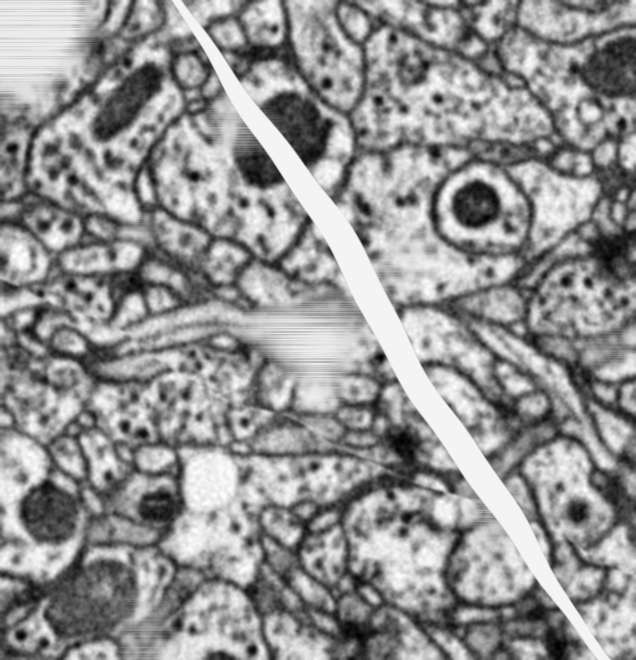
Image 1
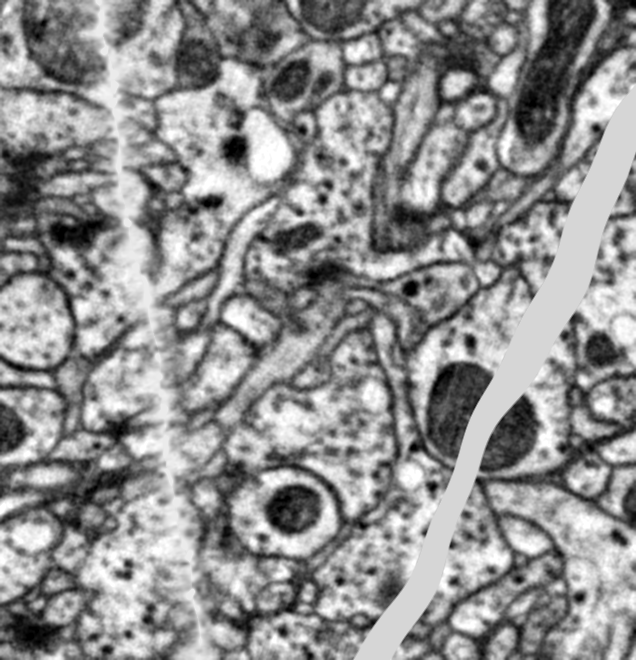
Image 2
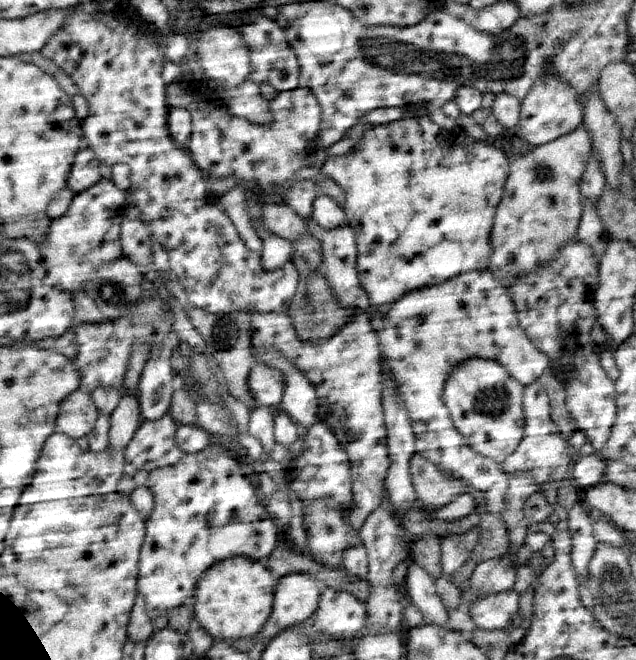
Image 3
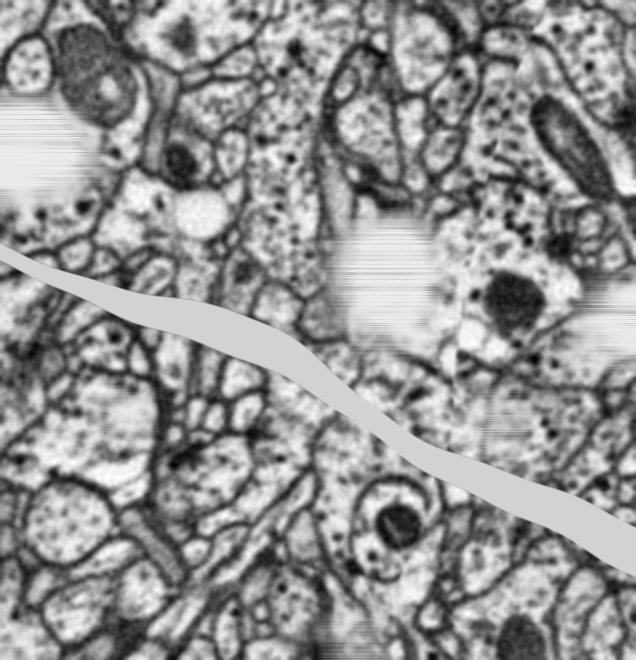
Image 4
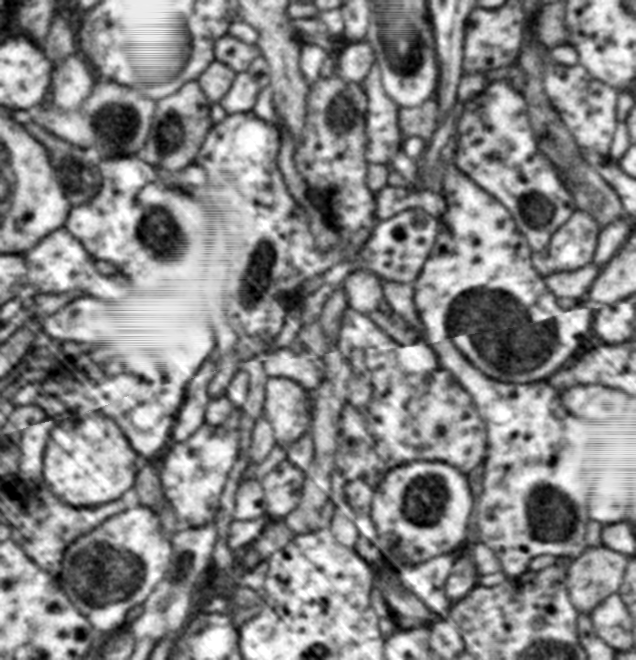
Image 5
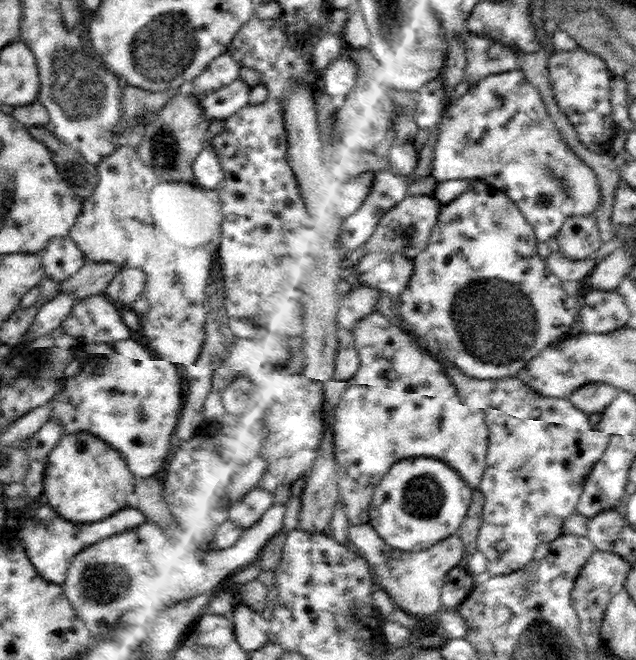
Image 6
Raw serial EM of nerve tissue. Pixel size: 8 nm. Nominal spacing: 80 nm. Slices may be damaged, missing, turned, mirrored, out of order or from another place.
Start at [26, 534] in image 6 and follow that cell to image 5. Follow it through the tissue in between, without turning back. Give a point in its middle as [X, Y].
[39, 521]

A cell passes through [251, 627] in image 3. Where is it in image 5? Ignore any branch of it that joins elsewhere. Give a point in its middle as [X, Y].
[87, 462]

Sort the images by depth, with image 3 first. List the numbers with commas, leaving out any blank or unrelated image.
3, 4, 1, 6, 2, 5

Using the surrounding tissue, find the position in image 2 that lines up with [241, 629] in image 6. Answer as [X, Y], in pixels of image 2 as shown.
[63, 539]

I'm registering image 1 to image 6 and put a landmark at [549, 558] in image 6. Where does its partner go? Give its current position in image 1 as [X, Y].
[528, 71]

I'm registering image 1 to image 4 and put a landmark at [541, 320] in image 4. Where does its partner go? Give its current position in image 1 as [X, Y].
[301, 101]

